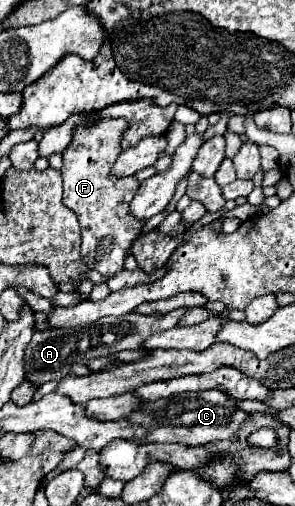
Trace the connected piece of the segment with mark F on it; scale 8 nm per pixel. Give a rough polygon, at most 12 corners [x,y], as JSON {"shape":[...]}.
{"shape":[[125,119],[77,125],[63,151],[63,203],[81,257],[111,277],[145,221],[139,183],[111,177]]}

